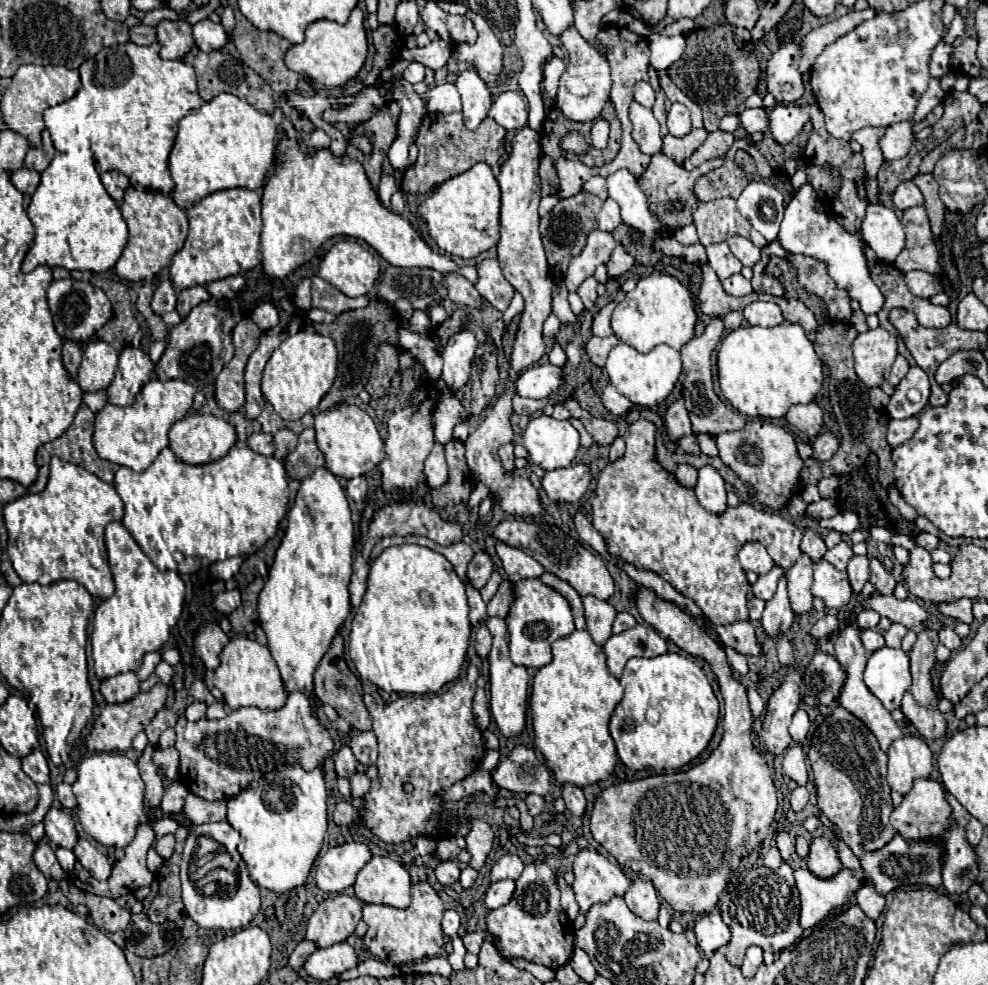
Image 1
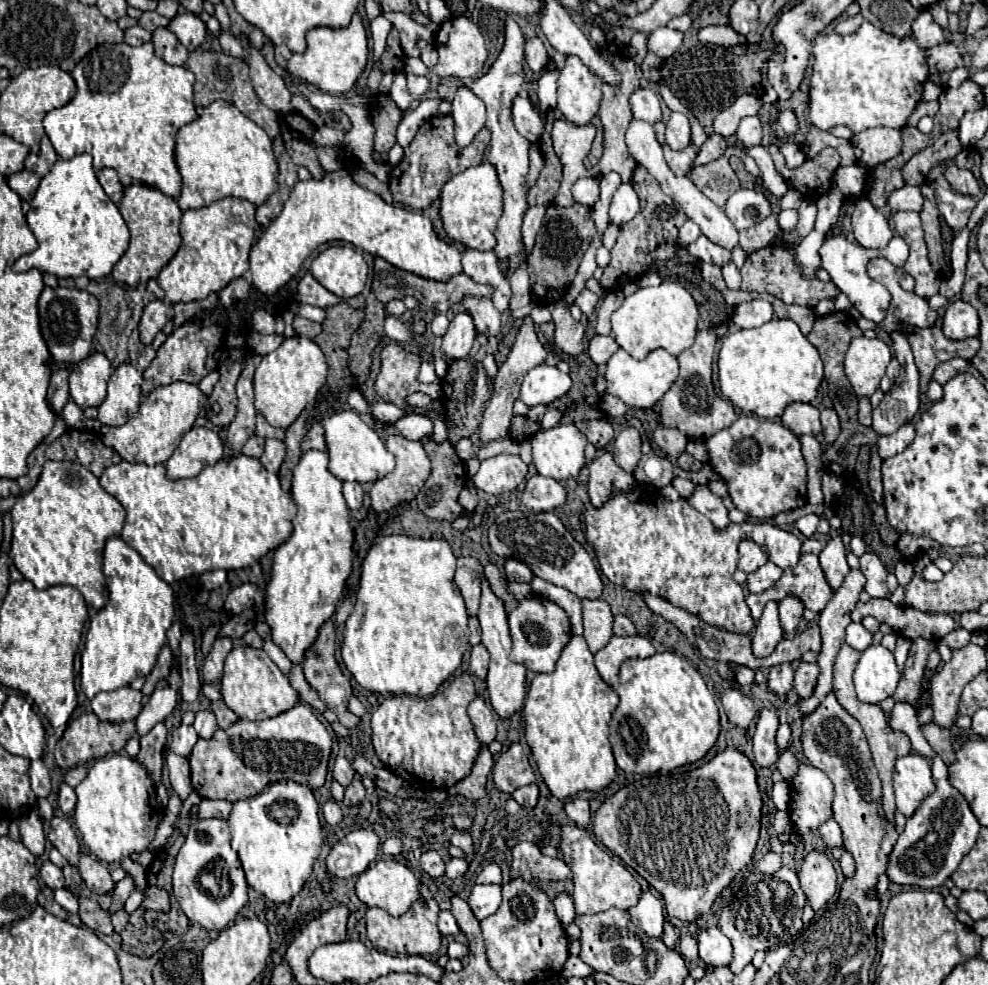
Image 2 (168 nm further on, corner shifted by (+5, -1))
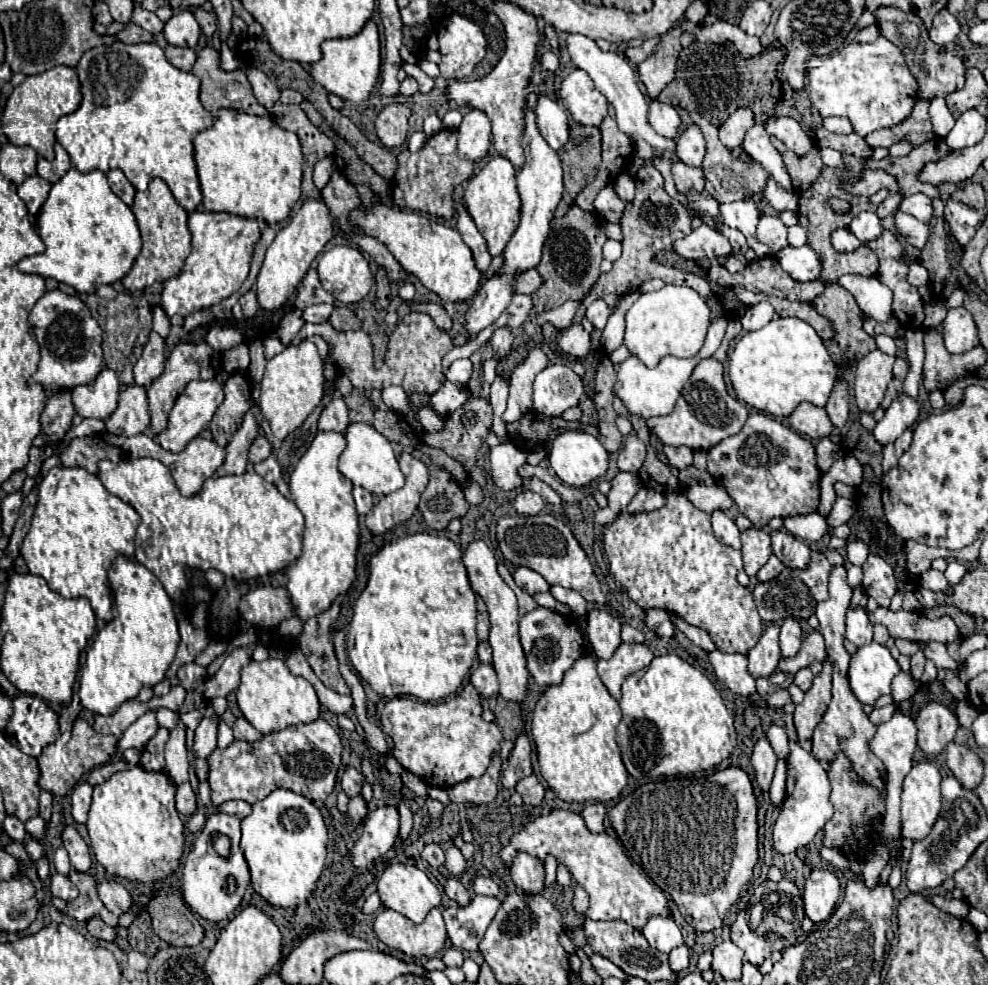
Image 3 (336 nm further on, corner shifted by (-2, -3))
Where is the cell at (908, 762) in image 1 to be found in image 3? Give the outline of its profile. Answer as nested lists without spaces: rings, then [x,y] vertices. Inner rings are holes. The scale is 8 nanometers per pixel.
[[[930,761],[914,763],[902,789],[902,835],[914,841],[924,839],[942,807],[940,771]]]

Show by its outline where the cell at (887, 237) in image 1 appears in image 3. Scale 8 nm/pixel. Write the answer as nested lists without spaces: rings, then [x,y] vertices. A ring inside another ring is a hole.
[[[866,211],[866,213],[860,213],[852,219],[850,227],[848,227],[862,243],[868,243],[868,241],[874,241],[878,239],[882,233],[884,233],[884,225],[880,221],[880,217],[872,211]]]

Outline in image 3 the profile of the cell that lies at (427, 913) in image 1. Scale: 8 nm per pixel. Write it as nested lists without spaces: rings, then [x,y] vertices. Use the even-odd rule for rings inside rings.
[[[440,907],[432,909],[420,925],[392,909],[382,909],[374,919],[374,933],[390,949],[402,951],[414,959],[434,957],[446,943],[446,927]]]

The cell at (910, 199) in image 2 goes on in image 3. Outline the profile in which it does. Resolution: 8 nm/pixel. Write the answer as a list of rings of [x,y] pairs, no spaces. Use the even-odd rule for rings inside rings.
[[[924,193],[908,195],[908,197],[904,197],[902,203],[900,203],[900,211],[910,213],[910,215],[914,215],[916,219],[928,223],[930,217],[932,217],[932,199],[926,197]]]

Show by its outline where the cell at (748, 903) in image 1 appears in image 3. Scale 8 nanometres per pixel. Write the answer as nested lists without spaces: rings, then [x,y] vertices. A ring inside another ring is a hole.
[[[782,879],[778,883],[772,883],[772,881],[766,881],[762,885],[756,887],[756,893],[750,897],[750,899],[764,899],[768,893],[776,893],[778,897],[778,903],[774,907],[782,907],[782,917],[776,913],[776,909],[768,909],[766,913],[762,913],[762,921],[752,927],[750,923],[750,911],[742,911],[738,913],[736,921],[732,923],[730,927],[730,937],[732,941],[744,951],[744,959],[750,961],[752,965],[760,965],[766,957],[770,957],[772,951],[782,951],[790,945],[796,945],[798,937],[802,935],[802,921],[804,921],[804,901],[802,901],[802,893],[800,889],[796,887],[794,881],[790,879]],[[760,931],[760,933],[758,933]]]

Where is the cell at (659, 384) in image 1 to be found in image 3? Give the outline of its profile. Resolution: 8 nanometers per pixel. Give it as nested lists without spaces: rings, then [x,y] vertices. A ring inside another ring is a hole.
[[[632,355],[618,365],[618,381],[614,385],[614,393],[634,415],[640,415],[644,419],[650,419],[656,415],[668,415],[674,409],[674,403],[680,397],[684,383],[690,379],[696,363],[698,363],[698,357],[678,359],[668,355],[654,369],[648,369],[638,357]]]

